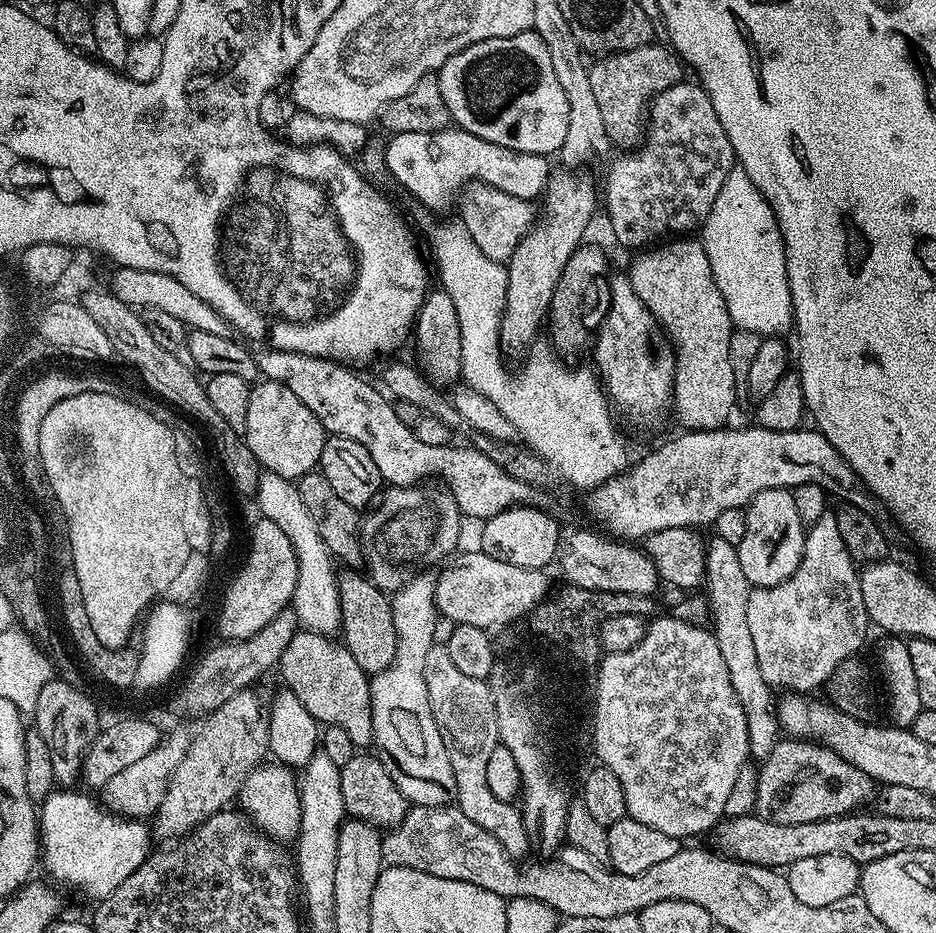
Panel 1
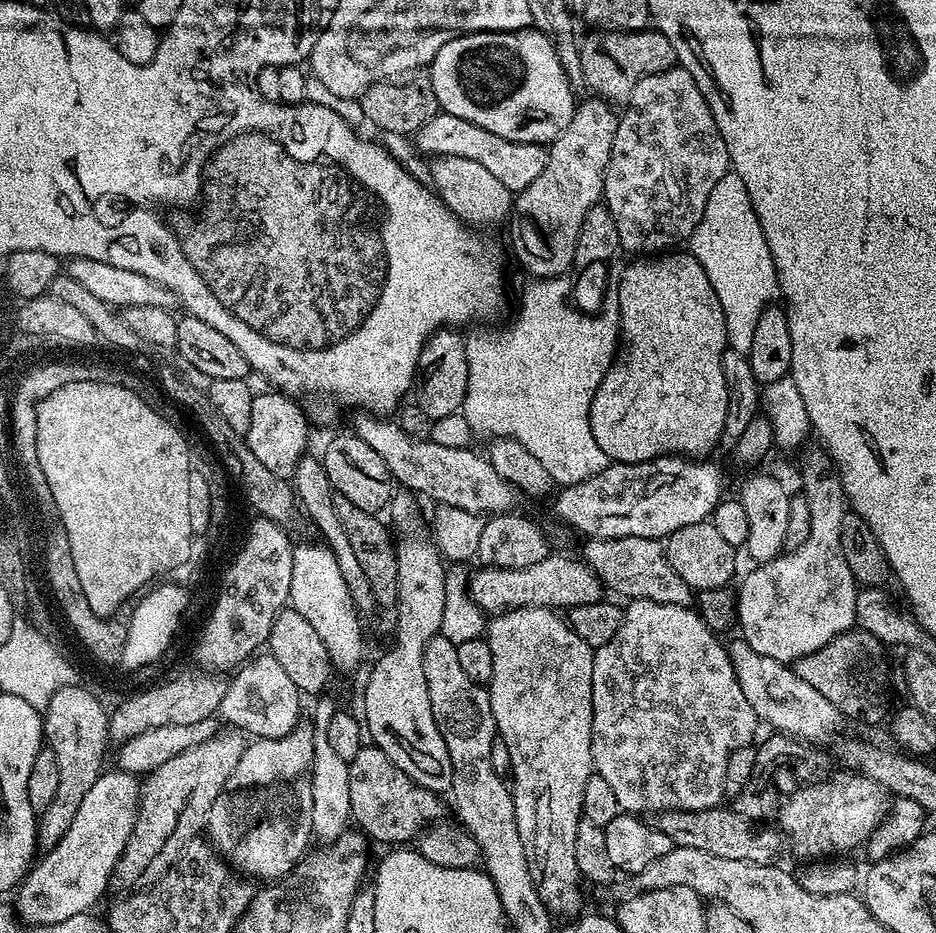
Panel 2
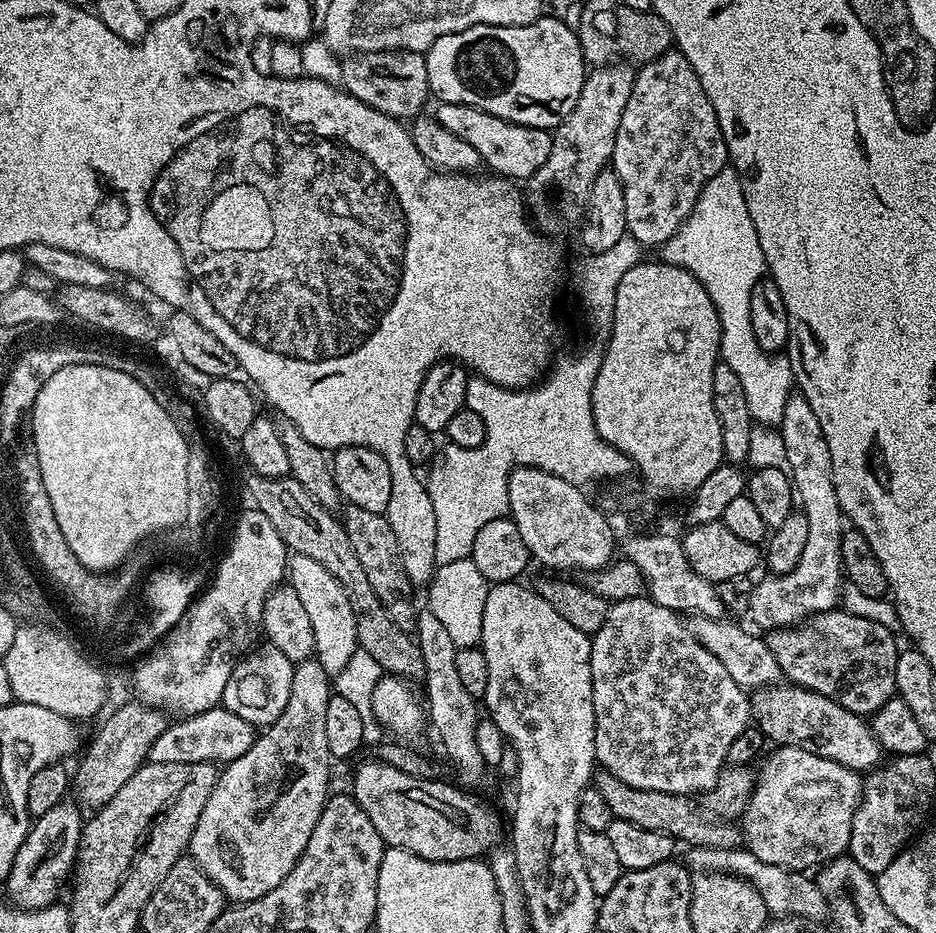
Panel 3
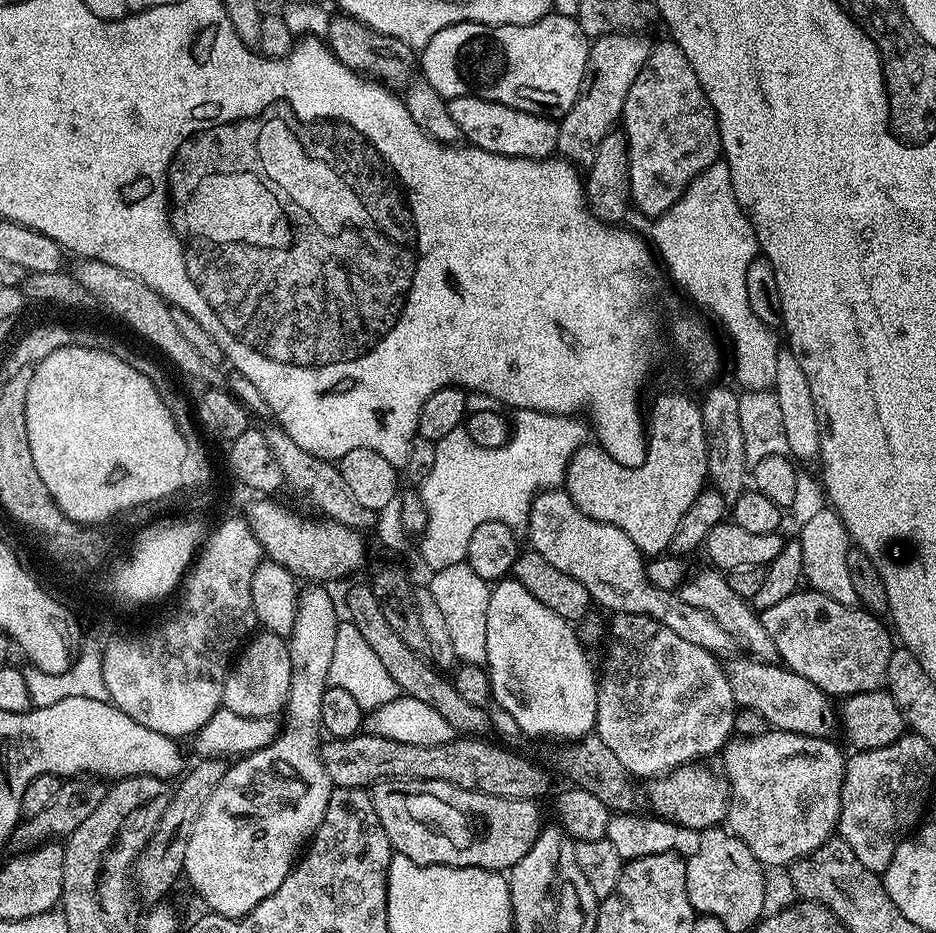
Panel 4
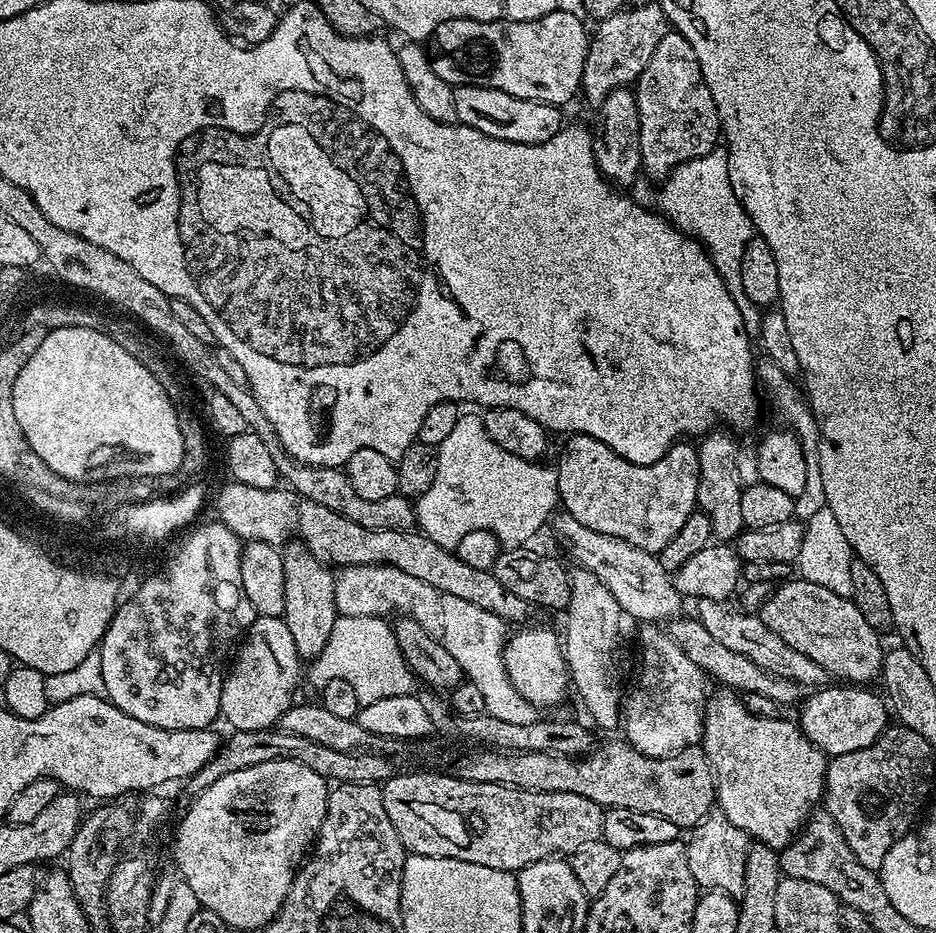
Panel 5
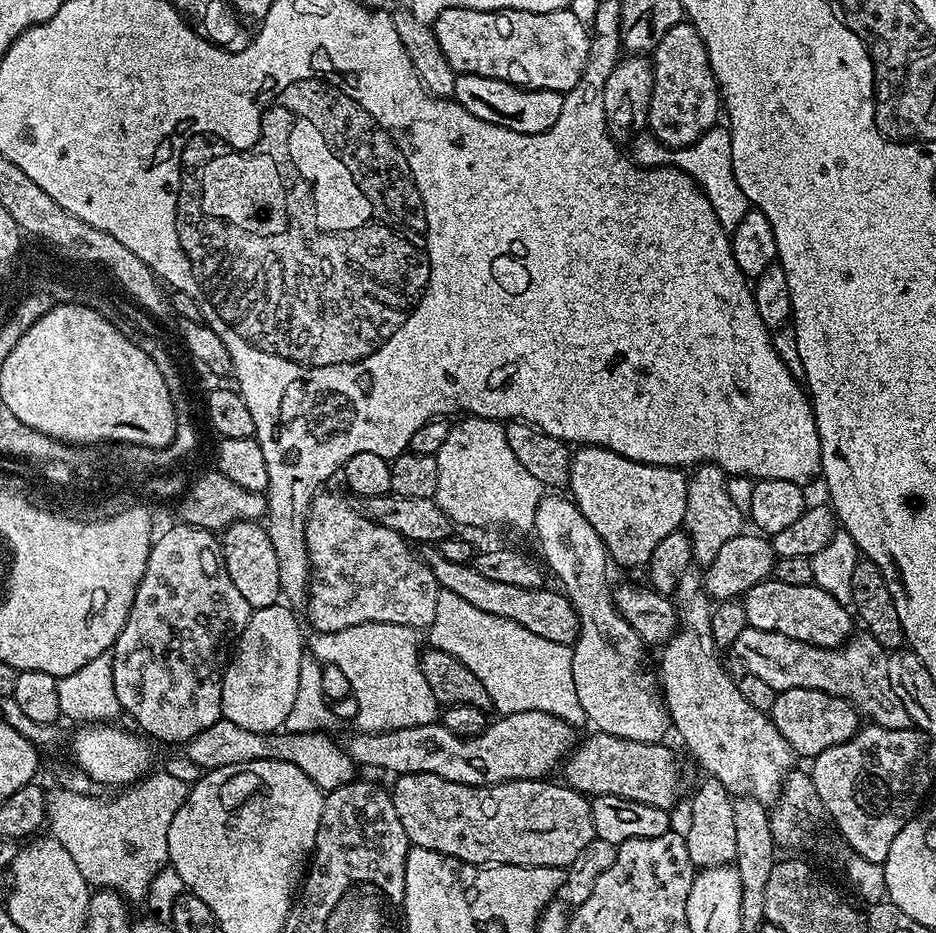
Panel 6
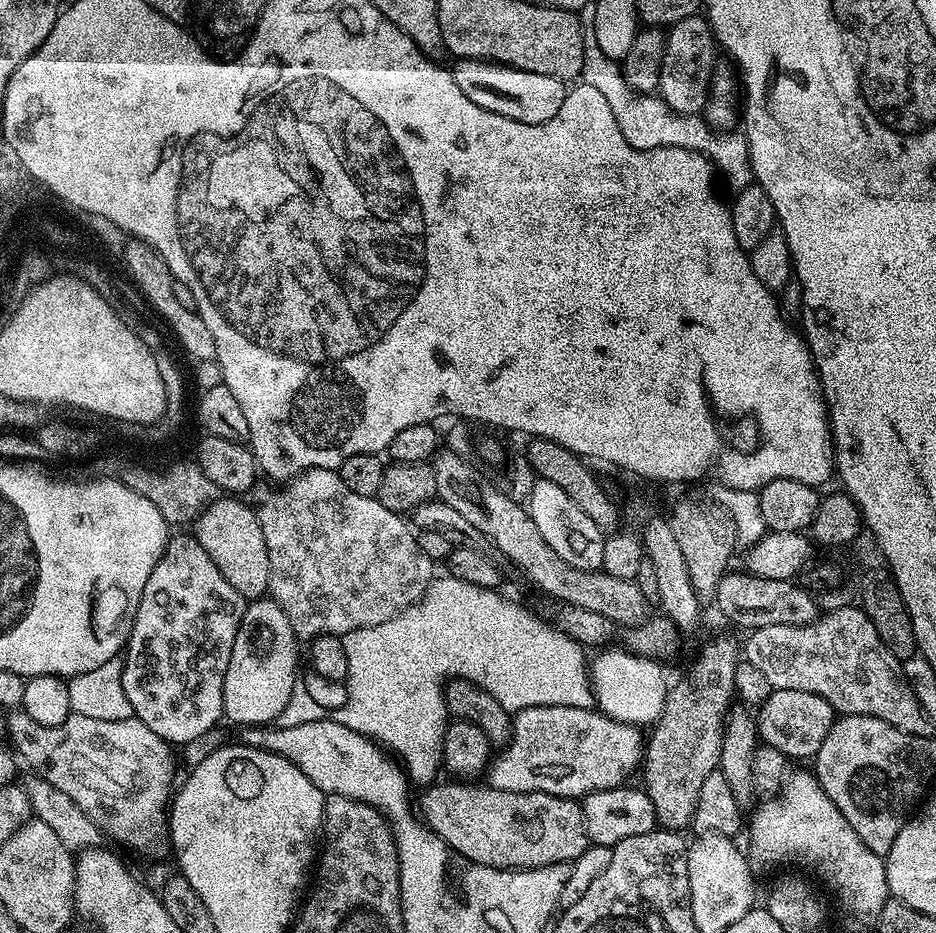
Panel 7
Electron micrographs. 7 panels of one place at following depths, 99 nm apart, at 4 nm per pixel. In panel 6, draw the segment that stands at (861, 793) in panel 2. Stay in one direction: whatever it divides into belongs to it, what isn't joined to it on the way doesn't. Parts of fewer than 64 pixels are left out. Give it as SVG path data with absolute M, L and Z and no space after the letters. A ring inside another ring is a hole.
M684 578L679 583L678 597L678 627L675 634L663 645L658 667L658 683L670 717L673 729L680 731L686 747L692 751L697 762L705 769L707 775L718 778L722 786L731 792L733 797L753 796L761 802L775 801L784 786L784 779L793 771L794 753L792 748L778 734L778 726L774 726L771 715L762 710L754 710L746 698L742 698L739 683L724 669L720 661L721 649L716 647L711 634L711 616L713 605L704 593L699 579Z

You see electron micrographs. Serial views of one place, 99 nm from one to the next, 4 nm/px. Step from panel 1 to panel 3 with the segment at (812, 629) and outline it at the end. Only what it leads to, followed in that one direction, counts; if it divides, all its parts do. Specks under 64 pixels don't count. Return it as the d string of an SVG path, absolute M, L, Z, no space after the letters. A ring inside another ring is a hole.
M790 396L778 431L786 446L786 457L791 467L790 479L799 507L806 522L810 522L810 535L806 538L806 547L802 549L802 559L798 566L794 566L794 570L781 576L765 575L765 580L753 587L747 615L752 616L757 629L764 628L760 630L791 628L817 616L819 612L833 611L841 603L842 581L845 579L840 547L842 534L846 530L846 517L840 509L838 490L834 490L830 446L826 446L826 434L822 434L818 414L814 414L814 409L804 396Z

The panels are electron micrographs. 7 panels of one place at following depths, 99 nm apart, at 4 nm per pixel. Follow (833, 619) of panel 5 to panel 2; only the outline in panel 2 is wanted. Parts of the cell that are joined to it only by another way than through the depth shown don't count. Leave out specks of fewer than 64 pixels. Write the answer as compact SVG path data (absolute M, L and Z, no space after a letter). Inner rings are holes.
M855 627L850 632L843 632L834 638L822 650L814 650L814 654L806 654L800 660L795 661L794 667L798 678L810 682L822 698L830 701L830 706L839 710L845 721L857 720L860 724L880 724L889 719L892 704L892 680L888 677L888 656L886 645L874 634L864 632L860 627Z

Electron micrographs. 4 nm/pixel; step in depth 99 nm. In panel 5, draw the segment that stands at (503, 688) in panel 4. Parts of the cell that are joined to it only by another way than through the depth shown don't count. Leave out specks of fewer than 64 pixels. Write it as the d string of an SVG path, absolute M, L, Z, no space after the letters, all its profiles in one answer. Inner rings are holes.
M521 627L509 635L504 645L504 665L514 690L522 698L544 710L551 704L560 704L570 692L568 664L564 660L564 649L559 635L548 628Z

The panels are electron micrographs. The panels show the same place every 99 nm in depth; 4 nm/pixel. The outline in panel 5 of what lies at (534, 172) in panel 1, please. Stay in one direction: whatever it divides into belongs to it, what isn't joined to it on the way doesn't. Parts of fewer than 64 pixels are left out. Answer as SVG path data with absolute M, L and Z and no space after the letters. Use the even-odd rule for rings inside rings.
M461 84L453 87L454 110L459 123L470 126L474 130L482 130L482 134L490 134L490 138L502 138L515 144L541 144L560 129L565 127L566 119L559 107L541 100L514 98L514 94L506 94L506 90L494 90L477 84Z

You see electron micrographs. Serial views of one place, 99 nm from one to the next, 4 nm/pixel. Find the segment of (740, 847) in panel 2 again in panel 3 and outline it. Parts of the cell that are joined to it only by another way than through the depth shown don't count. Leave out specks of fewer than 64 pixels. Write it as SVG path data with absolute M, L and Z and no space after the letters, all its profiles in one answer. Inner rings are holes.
M603 770L595 773L594 787L598 794L602 794L606 806L610 806L615 819L634 822L634 826L642 826L642 830L666 834L681 845L694 848L735 848L741 843L742 832L735 823L713 816L689 797L666 794L662 790L638 790L634 786L626 786L622 778Z

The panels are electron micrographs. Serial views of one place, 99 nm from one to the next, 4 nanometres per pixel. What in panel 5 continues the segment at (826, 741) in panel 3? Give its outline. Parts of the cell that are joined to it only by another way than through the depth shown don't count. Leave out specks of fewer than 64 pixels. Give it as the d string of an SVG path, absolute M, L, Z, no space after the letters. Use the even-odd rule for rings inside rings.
M673 618L667 621L666 631L668 636L674 642L678 642L678 646L682 646L686 658L690 658L690 662L694 662L713 681L721 680L724 683L721 685L740 694L746 692L766 694L766 698L774 698L774 702L778 702L781 706L788 706L792 703L795 705L801 699L801 685L794 683L793 680L784 680L781 676L771 676L766 670L754 666L754 662L750 662L750 658L722 646L722 642L718 642L718 638L714 638L714 634L710 634L710 630L706 630L706 626L702 626L700 620L695 618L680 619Z

